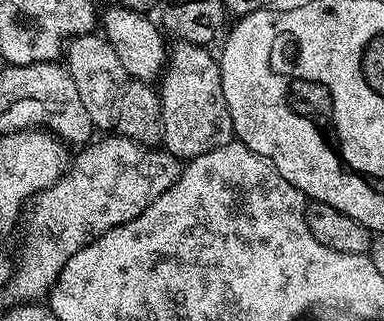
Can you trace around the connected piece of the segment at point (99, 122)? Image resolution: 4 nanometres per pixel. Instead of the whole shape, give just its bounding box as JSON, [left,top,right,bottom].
[64,35,128,129]

